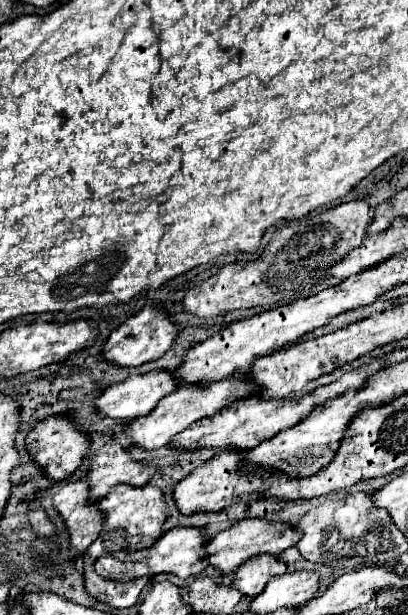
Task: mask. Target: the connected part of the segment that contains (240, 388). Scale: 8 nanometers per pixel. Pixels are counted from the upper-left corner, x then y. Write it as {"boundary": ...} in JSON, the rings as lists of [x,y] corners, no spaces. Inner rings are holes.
{"boundary":[[[236,372],[234,376],[230,376],[230,378],[226,378],[226,380],[208,384],[206,388],[198,388],[198,386],[184,384],[184,386],[176,388],[172,394],[168,394],[166,398],[162,398],[162,400],[156,404],[156,408],[154,408],[148,416],[130,420],[130,422],[124,426],[126,438],[128,438],[128,442],[130,442],[132,446],[136,446],[136,448],[144,448],[144,450],[162,448],[162,446],[166,446],[176,434],[180,434],[182,430],[186,430],[186,428],[192,426],[194,422],[216,414],[218,410],[230,406],[232,402],[236,402],[236,400],[240,400],[240,398],[246,398],[252,390],[256,390],[256,384],[246,382],[240,372]]]}

